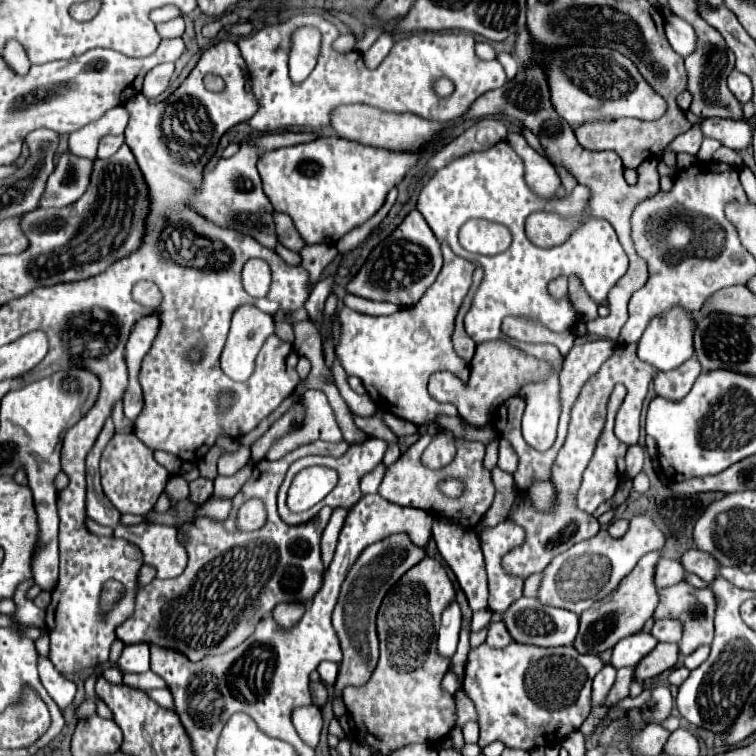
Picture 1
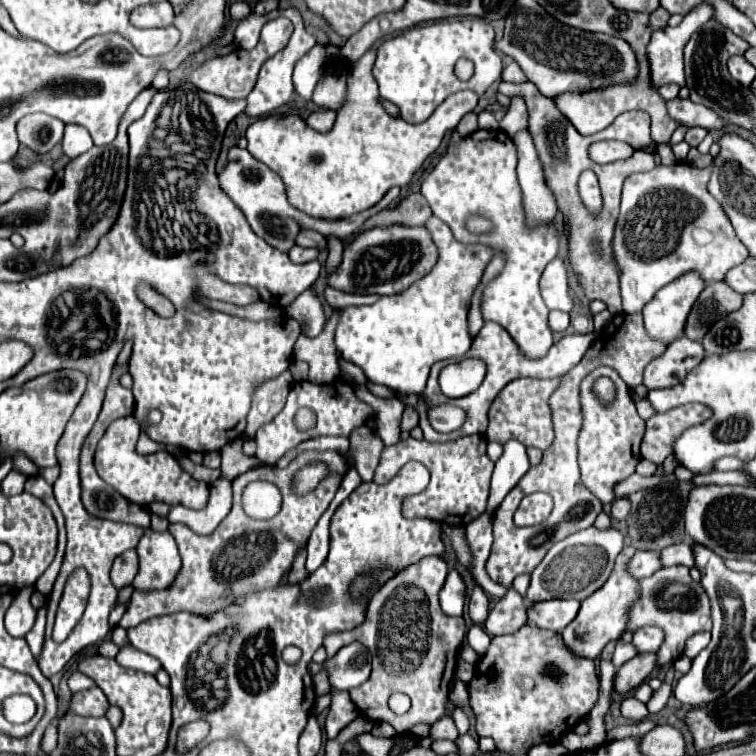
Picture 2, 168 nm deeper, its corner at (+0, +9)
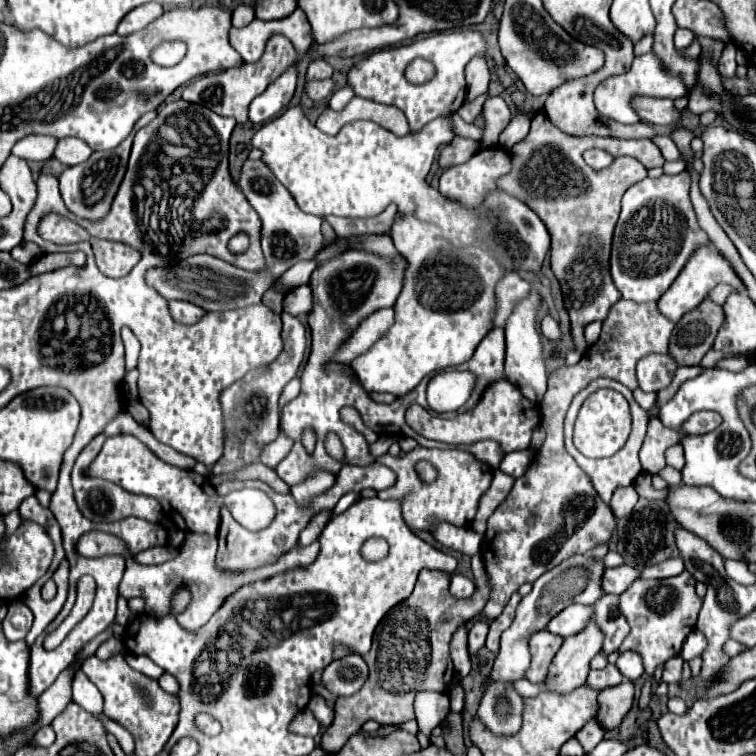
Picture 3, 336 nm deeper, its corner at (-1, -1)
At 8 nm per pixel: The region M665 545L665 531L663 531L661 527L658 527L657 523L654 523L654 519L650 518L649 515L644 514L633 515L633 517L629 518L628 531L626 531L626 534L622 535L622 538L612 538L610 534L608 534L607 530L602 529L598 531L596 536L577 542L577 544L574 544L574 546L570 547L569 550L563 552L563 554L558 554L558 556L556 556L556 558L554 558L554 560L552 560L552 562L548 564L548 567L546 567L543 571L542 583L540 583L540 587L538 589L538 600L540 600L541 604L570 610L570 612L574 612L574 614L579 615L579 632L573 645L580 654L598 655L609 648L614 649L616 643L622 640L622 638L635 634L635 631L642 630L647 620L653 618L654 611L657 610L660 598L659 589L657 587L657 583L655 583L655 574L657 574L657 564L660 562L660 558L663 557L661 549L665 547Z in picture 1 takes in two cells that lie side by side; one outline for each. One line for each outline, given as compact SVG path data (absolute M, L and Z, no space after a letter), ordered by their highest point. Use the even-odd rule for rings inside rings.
M633 515L622 538L612 538L607 530L599 530L596 536L577 542L569 550L558 554L543 571L542 583L538 589L541 604L563 608L582 615L597 600L602 600L618 589L620 581L635 568L642 556L666 545L665 531L654 523L649 515Z
M659 550L642 556L632 572L620 581L617 590L613 590L602 600L597 600L589 610L579 615L579 632L573 645L580 654L598 655L609 648L614 649L618 641L642 630L647 620L653 618L660 600L655 574L662 557Z

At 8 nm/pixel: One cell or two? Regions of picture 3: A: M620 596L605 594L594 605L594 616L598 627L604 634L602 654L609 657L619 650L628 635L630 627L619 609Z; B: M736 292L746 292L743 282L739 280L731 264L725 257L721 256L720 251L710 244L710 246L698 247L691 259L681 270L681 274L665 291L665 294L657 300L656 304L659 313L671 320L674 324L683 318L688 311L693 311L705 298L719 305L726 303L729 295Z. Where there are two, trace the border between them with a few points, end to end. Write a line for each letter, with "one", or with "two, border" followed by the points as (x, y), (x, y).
A: one
B: two, border (736, 291), (729, 284), (721, 282), (706, 295), (707, 297)

